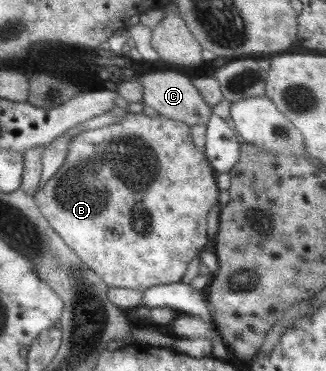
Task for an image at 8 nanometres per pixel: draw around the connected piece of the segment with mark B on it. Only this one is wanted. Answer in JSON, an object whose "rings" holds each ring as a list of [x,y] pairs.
{"rings":[[[126,113],[119,122],[107,124],[93,130],[77,133],[69,142],[63,162],[55,170],[45,184],[32,194],[41,216],[51,228],[63,239],[69,249],[75,253],[84,265],[87,265],[109,287],[144,291],[153,285],[176,283],[181,280],[187,263],[197,257],[205,249],[207,234],[205,233],[205,216],[210,206],[217,203],[218,188],[214,179],[215,172],[210,167],[206,156],[194,145],[189,126],[183,122],[173,121],[163,116],[149,118],[142,114]]]}

